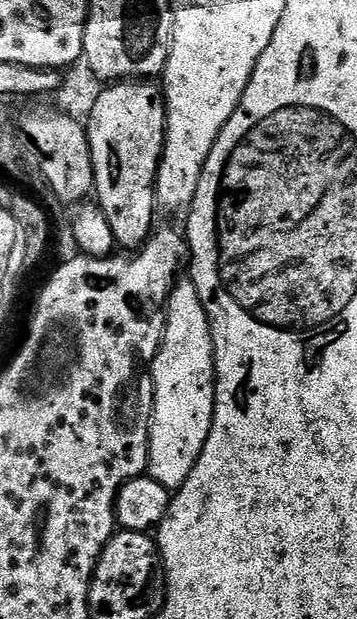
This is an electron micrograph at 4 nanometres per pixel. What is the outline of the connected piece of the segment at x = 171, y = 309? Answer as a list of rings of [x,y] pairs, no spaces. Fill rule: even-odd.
[[[178,280],[169,290],[169,299],[165,307],[165,333],[161,336],[161,345],[153,356],[151,366],[153,375],[153,414],[149,420],[149,464],[148,476],[154,477],[163,487],[171,491],[179,490],[191,475],[213,422],[213,400],[215,387],[213,376],[213,336],[209,326],[209,316],[205,314],[199,291],[192,280]]]

